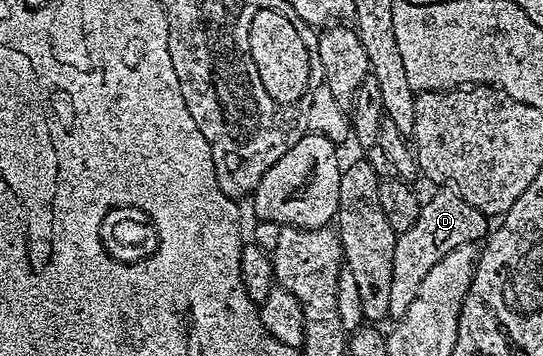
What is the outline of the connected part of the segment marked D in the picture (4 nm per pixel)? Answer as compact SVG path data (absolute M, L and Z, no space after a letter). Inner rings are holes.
M447 189L433 190L429 199L420 204L418 221L414 221L414 229L406 229L406 233L397 235L394 245L394 281L390 281L389 316L398 321L410 309L414 297L418 297L418 289L426 278L426 273L446 257L458 245L476 243L489 234L489 216L484 215L474 205L470 205L457 191Z

